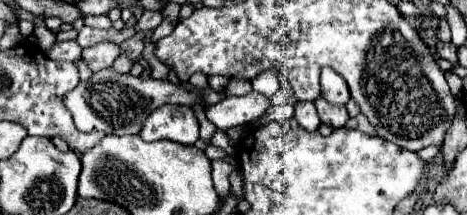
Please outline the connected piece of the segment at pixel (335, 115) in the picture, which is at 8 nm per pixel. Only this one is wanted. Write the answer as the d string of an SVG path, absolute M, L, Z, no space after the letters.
M320 96L314 104L316 104L316 108L318 108L318 116L320 116L322 124L332 126L334 130L346 126L346 122L348 122L350 116L348 116L348 112L346 112L344 106L330 106L330 104L324 102L322 96Z

